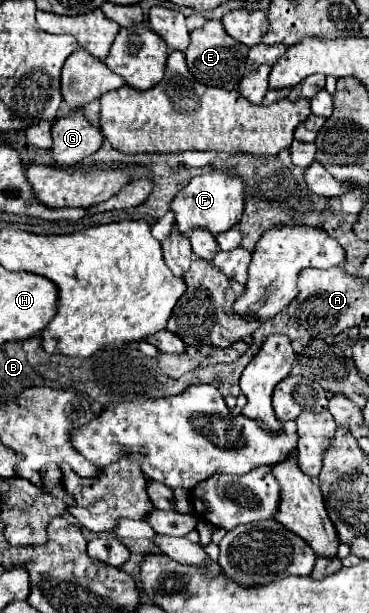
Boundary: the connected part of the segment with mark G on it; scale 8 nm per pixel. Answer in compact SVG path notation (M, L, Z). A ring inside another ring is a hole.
M82 110L72 112L66 118L58 118L52 124L52 156L58 166L72 168L86 156L100 150L104 136L94 128Z

